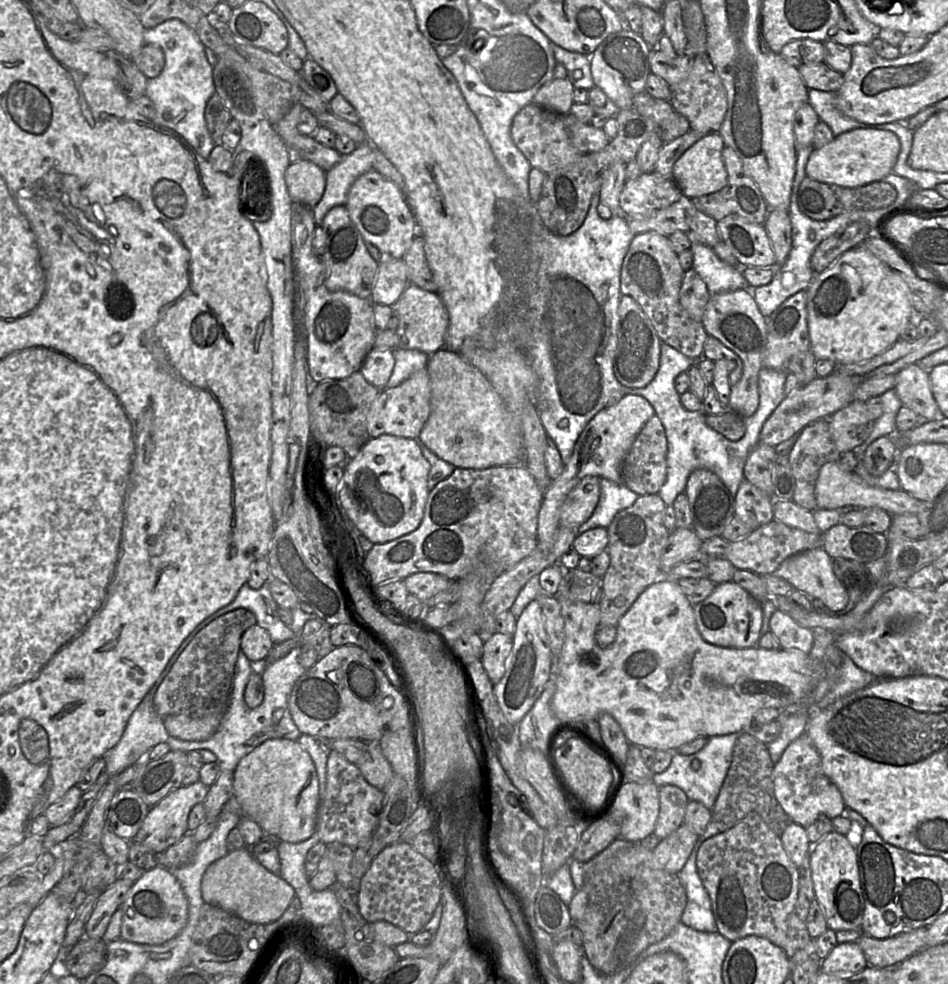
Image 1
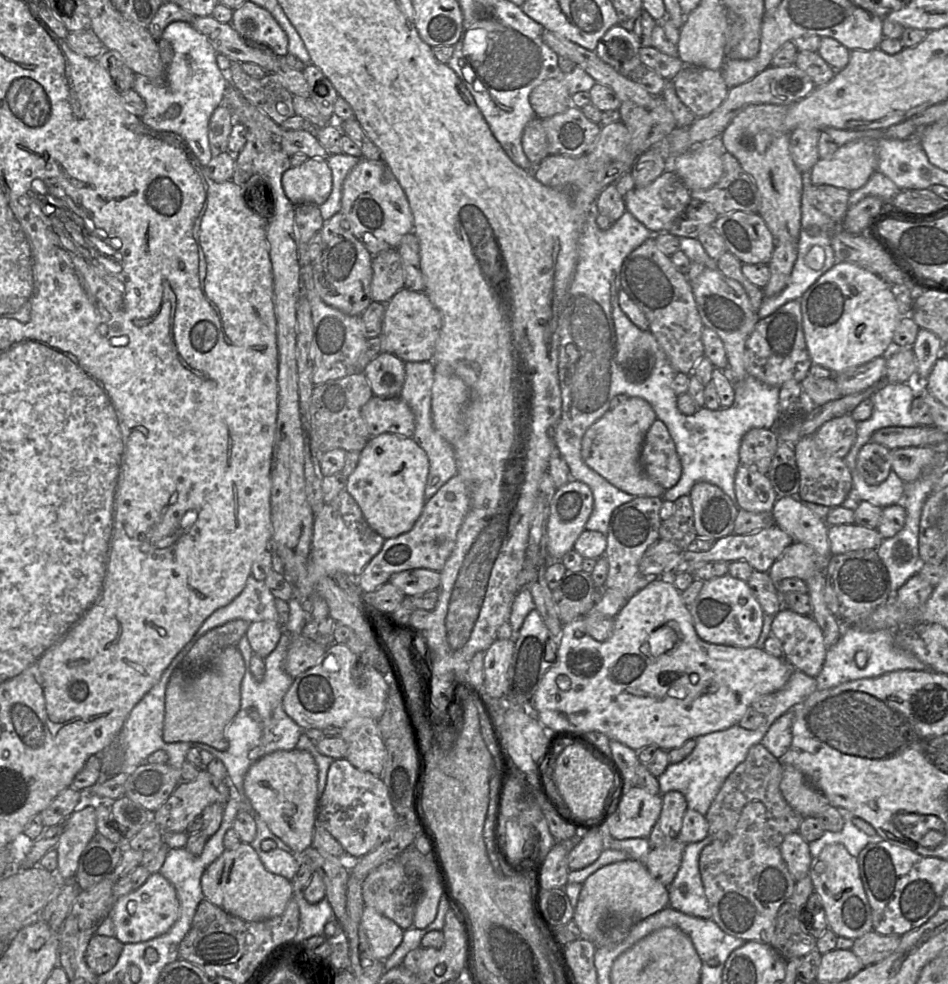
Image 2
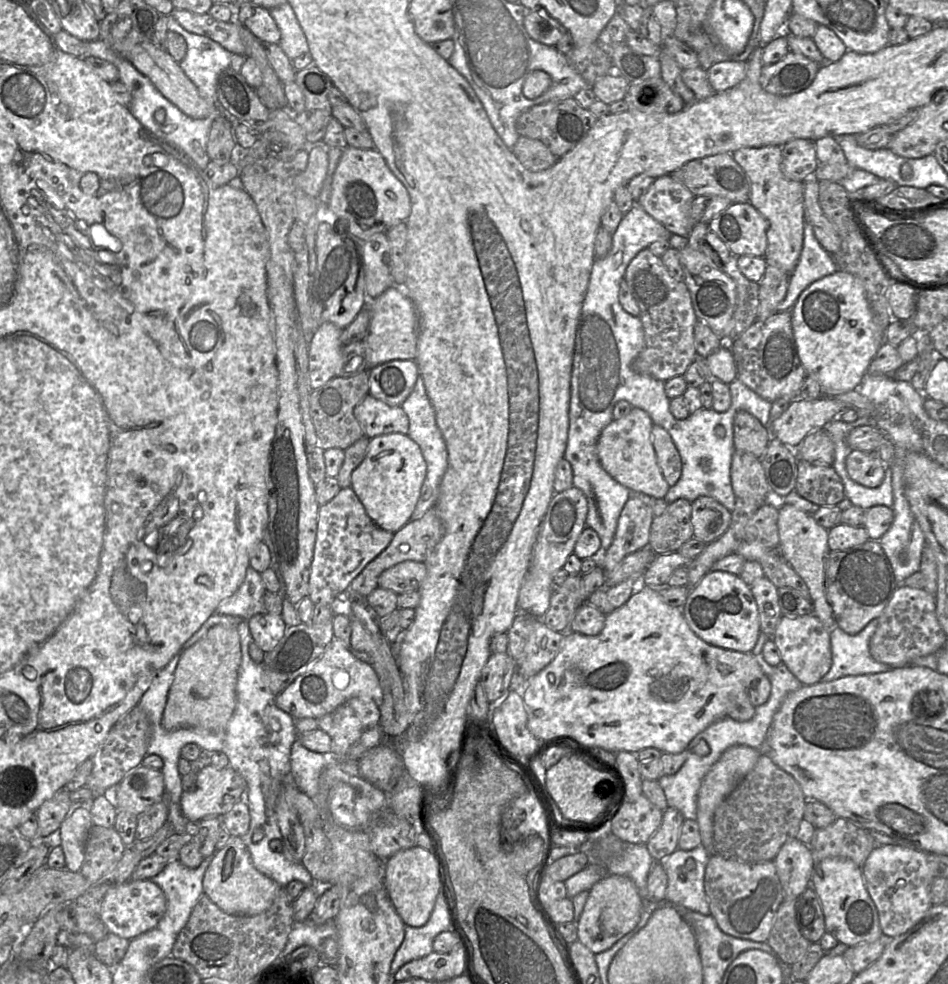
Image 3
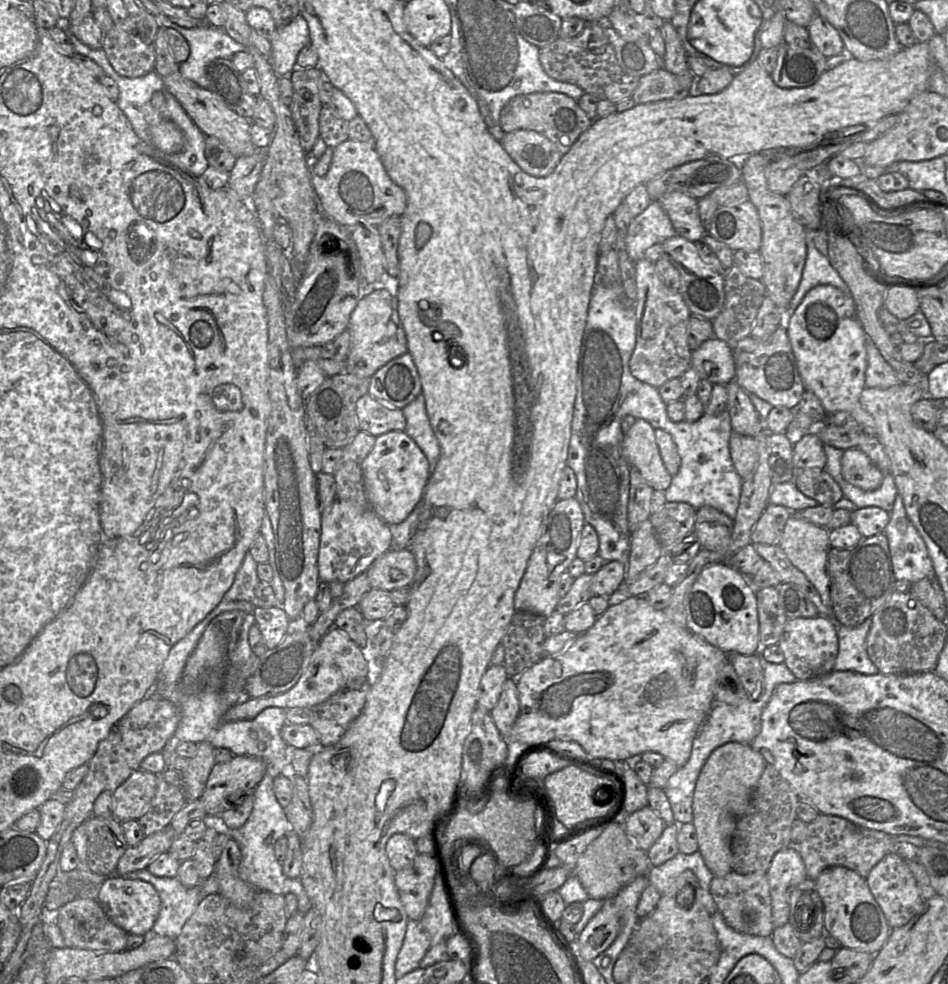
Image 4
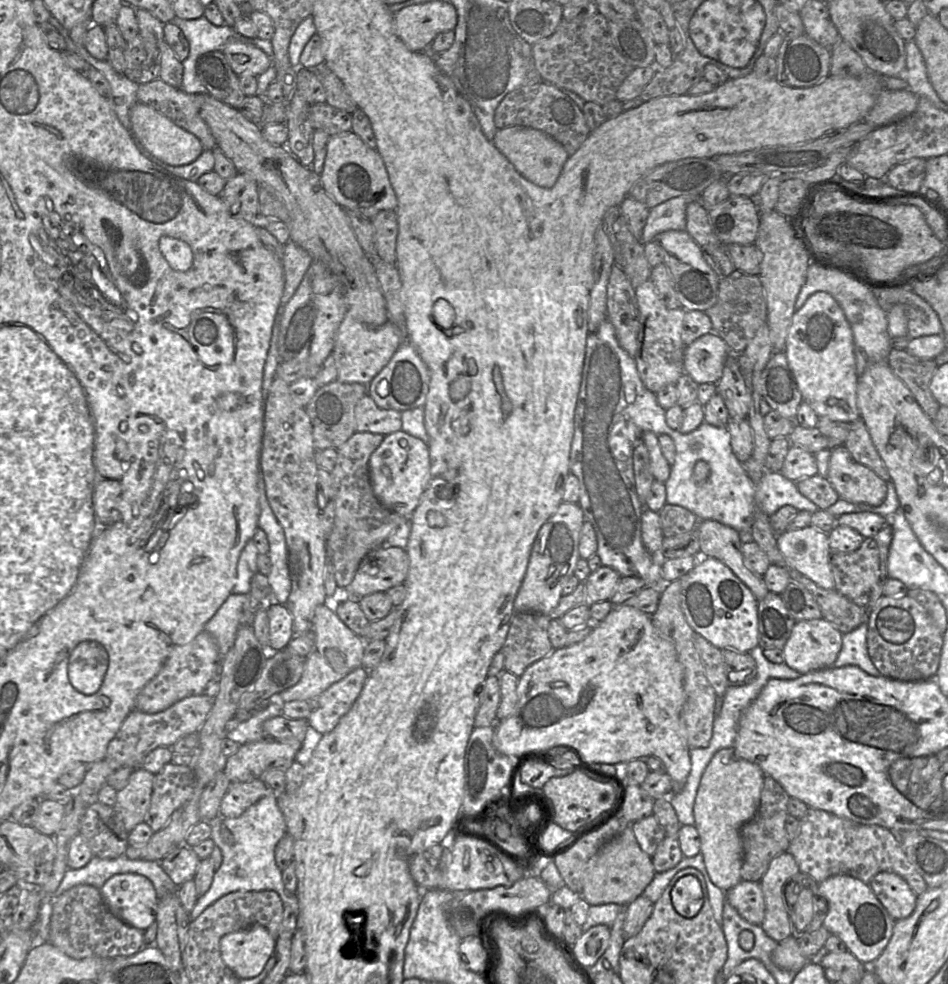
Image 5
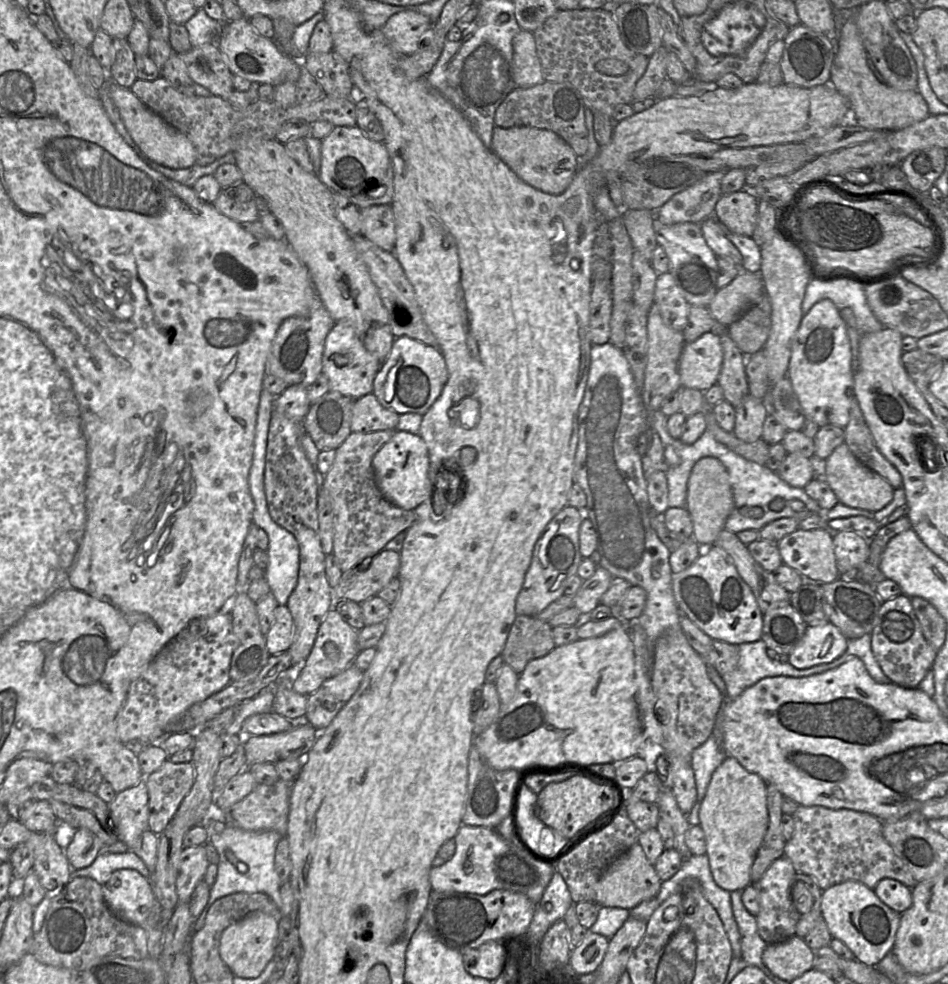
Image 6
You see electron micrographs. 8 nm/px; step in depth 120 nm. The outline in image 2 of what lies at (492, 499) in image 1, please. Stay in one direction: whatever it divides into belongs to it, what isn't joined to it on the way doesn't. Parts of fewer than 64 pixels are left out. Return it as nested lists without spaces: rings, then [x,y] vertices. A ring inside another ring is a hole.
[[[456,474],[428,499],[413,528],[397,537],[386,539],[381,550],[368,562],[357,578],[361,593],[367,596],[387,583],[394,573],[425,568],[440,572],[451,555],[457,533],[470,507],[468,486]]]

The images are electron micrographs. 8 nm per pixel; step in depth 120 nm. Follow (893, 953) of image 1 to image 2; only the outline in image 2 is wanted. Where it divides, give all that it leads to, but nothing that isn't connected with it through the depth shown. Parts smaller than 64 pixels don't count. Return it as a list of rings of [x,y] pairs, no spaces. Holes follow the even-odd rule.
[[[873,930],[854,940],[851,951],[864,967],[891,955],[899,946],[901,936],[881,935]]]

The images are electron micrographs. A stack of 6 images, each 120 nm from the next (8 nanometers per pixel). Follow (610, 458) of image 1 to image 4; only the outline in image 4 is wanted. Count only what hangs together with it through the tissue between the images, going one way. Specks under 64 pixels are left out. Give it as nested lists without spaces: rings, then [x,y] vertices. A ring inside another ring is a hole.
[[[636,419],[631,428],[624,433],[621,454],[629,464],[636,468],[653,490],[665,491],[672,482],[655,439],[655,429],[649,422]]]

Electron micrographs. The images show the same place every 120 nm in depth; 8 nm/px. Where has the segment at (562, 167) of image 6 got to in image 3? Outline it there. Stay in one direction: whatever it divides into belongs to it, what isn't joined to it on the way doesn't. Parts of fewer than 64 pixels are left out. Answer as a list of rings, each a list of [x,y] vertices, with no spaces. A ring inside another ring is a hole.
[[[524,136],[519,137],[511,151],[521,164],[532,172],[549,169],[558,160],[544,143]]]

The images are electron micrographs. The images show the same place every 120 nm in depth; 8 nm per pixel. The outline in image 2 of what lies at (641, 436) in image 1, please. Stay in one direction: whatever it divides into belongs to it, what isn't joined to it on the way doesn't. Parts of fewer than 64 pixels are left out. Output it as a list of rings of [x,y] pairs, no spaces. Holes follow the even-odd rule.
[[[658,418],[645,435],[640,453],[640,464],[645,474],[665,490],[675,486],[682,474],[682,465],[675,443]]]

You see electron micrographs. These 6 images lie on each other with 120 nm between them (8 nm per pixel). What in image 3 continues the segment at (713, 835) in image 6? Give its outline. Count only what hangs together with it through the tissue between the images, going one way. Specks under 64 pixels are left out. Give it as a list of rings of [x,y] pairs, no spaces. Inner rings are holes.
[[[734,745],[726,749],[704,777],[697,798],[697,823],[701,844],[713,854],[713,820],[716,808],[736,788],[738,783],[754,768],[761,752],[746,745]]]

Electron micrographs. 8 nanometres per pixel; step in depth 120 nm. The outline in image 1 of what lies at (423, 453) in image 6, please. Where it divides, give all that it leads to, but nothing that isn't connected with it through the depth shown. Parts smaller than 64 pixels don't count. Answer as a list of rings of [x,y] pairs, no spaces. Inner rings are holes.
[[[383,434],[369,438],[358,454],[344,467],[336,493],[336,502],[348,521],[372,544],[386,543],[416,530],[424,516],[429,495],[427,487],[430,463],[423,456],[418,439]]]

